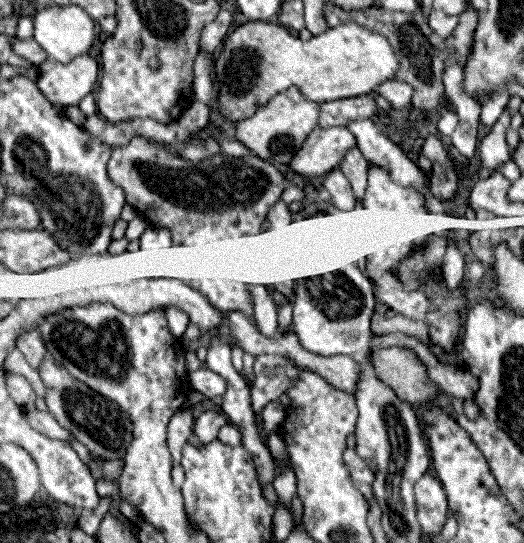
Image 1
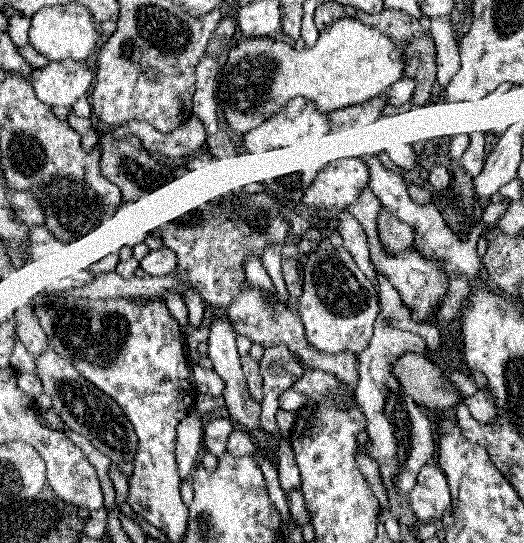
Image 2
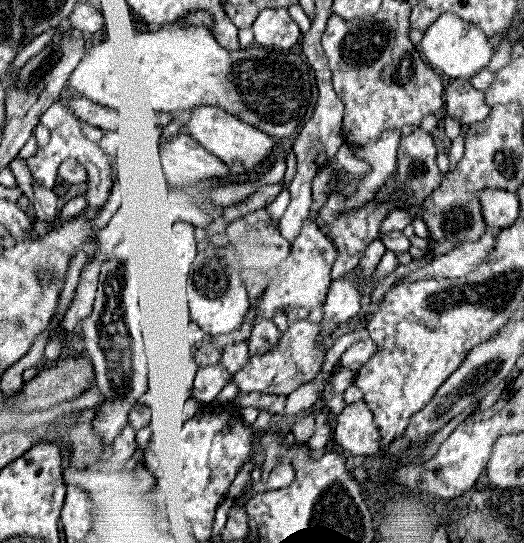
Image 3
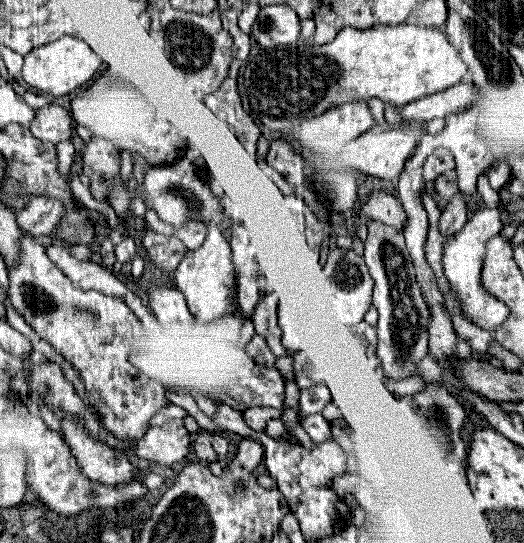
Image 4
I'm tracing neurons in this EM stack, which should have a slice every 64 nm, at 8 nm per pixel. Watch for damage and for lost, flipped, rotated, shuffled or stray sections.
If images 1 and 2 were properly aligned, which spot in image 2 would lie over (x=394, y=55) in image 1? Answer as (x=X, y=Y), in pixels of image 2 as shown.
(x=390, y=58)

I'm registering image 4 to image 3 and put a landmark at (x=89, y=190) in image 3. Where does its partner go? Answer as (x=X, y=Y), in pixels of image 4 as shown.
(x=421, y=182)

